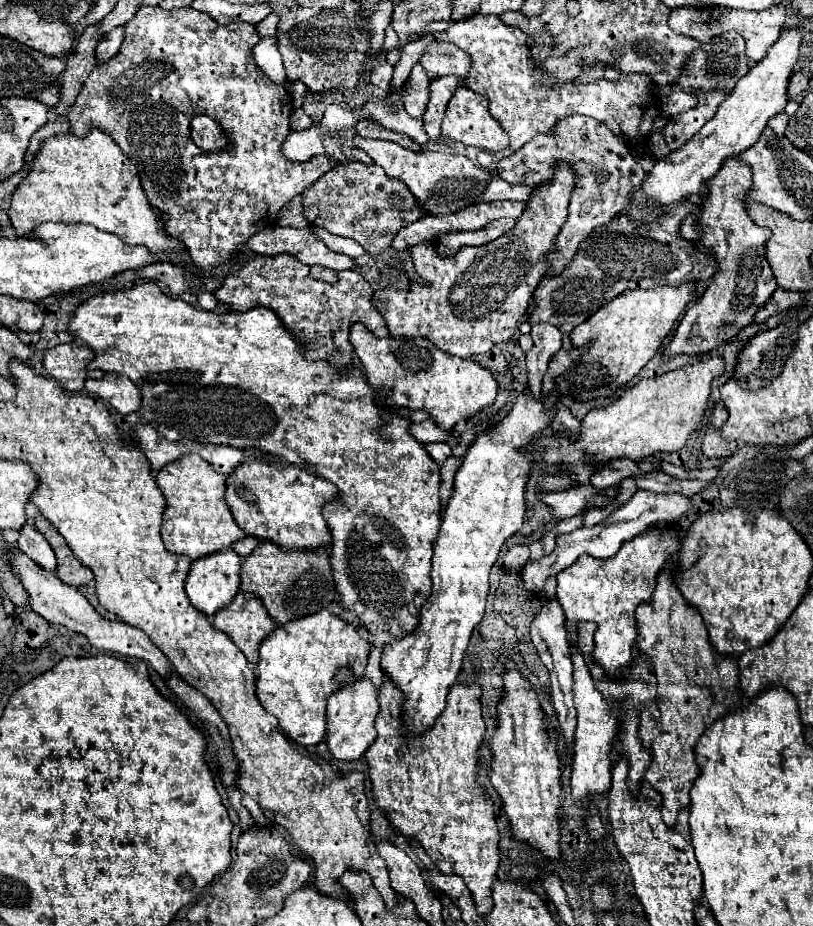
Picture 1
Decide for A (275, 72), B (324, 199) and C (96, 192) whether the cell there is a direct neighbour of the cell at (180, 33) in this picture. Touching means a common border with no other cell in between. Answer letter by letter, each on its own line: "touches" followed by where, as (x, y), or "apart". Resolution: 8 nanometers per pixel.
A: touches (266, 75)
B: touches (316, 180)
C: touches (123, 152)

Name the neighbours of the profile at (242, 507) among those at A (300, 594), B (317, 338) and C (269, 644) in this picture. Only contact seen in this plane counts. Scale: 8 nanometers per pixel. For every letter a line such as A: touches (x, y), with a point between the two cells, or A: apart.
A: touches (293, 547)
B: apart
C: apart

